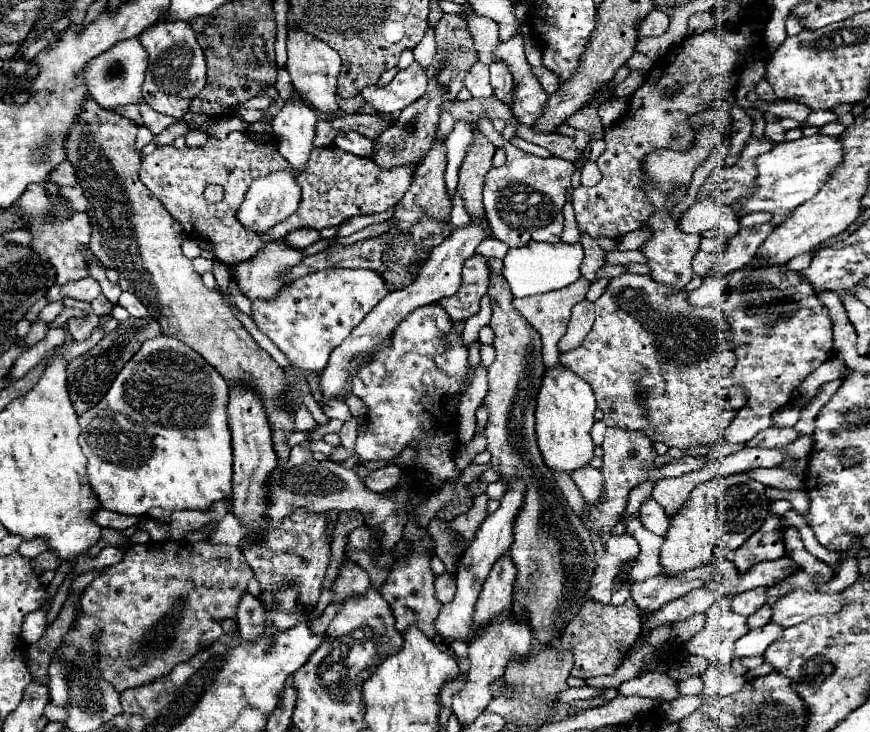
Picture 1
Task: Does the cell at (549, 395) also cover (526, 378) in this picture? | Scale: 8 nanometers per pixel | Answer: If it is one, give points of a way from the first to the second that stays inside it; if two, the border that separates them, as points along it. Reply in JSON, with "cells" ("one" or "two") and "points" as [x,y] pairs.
{"cells":"two","points":[[546,368],[545,376],[537,395],[537,408],[535,411],[536,436],[537,445],[543,456],[543,463],[555,473]]}

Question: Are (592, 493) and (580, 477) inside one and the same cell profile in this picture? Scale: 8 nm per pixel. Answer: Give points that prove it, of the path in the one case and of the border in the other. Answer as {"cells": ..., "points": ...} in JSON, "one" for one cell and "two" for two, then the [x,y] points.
{"cells":"one","points":[[587,485]]}

